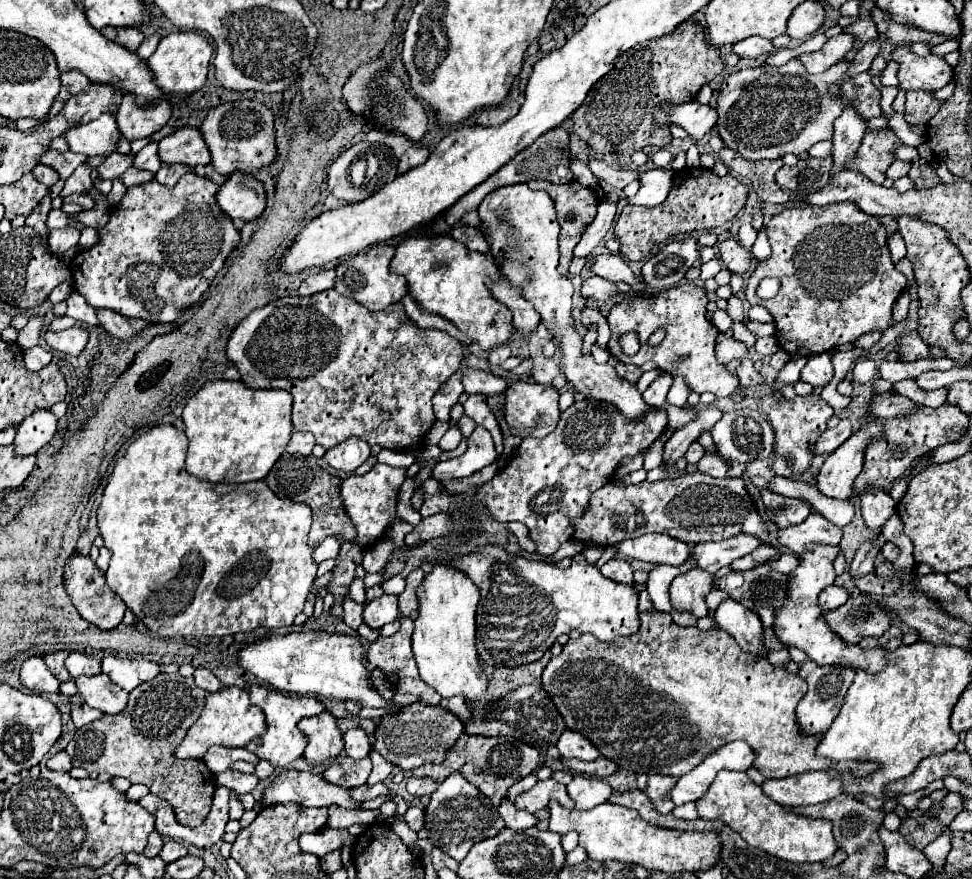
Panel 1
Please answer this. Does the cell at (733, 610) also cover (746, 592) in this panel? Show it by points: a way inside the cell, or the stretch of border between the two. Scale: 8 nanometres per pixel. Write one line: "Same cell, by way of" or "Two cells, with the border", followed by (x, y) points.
Two cells, with the border (728, 596), (732, 597), (732, 599), (737, 599), (738, 601), (741, 601), (748, 609), (755, 611), (760, 616), (763, 628)

